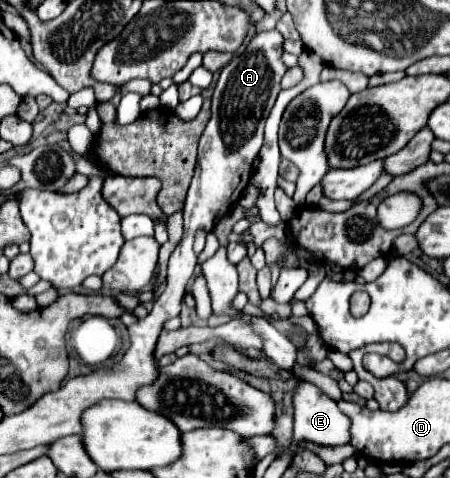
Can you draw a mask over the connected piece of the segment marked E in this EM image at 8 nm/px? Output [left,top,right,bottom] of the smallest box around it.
[293,382,351,448]

